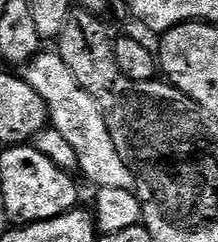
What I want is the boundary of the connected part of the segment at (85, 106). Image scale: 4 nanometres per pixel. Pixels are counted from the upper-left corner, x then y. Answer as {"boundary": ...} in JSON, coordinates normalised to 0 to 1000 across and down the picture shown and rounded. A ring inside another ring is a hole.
{"boundary":[[[257,211],[174,219],[110,273],[106,314],[119,343],[179,376],[179,409],[216,426],[239,529],[261,533],[344,624],[362,715],[399,744],[431,748],[431,769],[445,773],[606,785],[619,764],[610,715],[583,674],[546,657],[546,624],[528,624],[528,574],[509,574],[509,541],[491,541],[491,508],[472,492],[472,459],[454,459],[454,426],[436,426],[404,368],[362,360],[344,310],[326,310],[280,231]]]}

